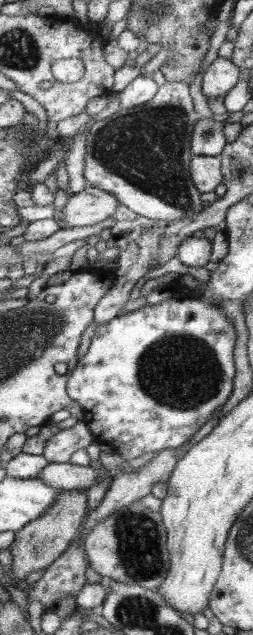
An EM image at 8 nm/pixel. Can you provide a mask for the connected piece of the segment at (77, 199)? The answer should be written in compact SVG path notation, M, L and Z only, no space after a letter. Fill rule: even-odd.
M89 187L68 197L67 204L61 211L59 227L71 229L104 222L105 219L112 217L119 205L121 203L114 195L101 188Z

